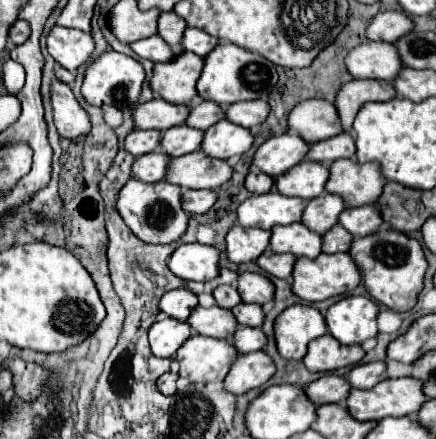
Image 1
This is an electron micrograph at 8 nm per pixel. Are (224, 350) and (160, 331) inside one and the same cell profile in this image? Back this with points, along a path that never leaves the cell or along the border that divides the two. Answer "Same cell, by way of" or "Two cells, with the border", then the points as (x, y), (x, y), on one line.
Two cells, with the border (174, 357), (178, 349), (194, 333)

